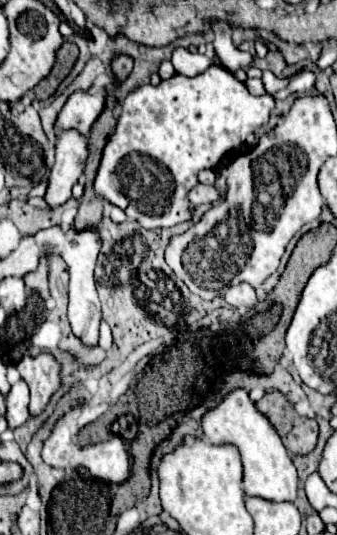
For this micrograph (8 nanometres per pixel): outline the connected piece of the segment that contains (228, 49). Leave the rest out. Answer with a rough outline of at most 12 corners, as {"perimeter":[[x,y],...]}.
{"perimeter":[[212,22],[214,52],[224,68],[250,66],[252,56],[232,42],[232,26]]}

